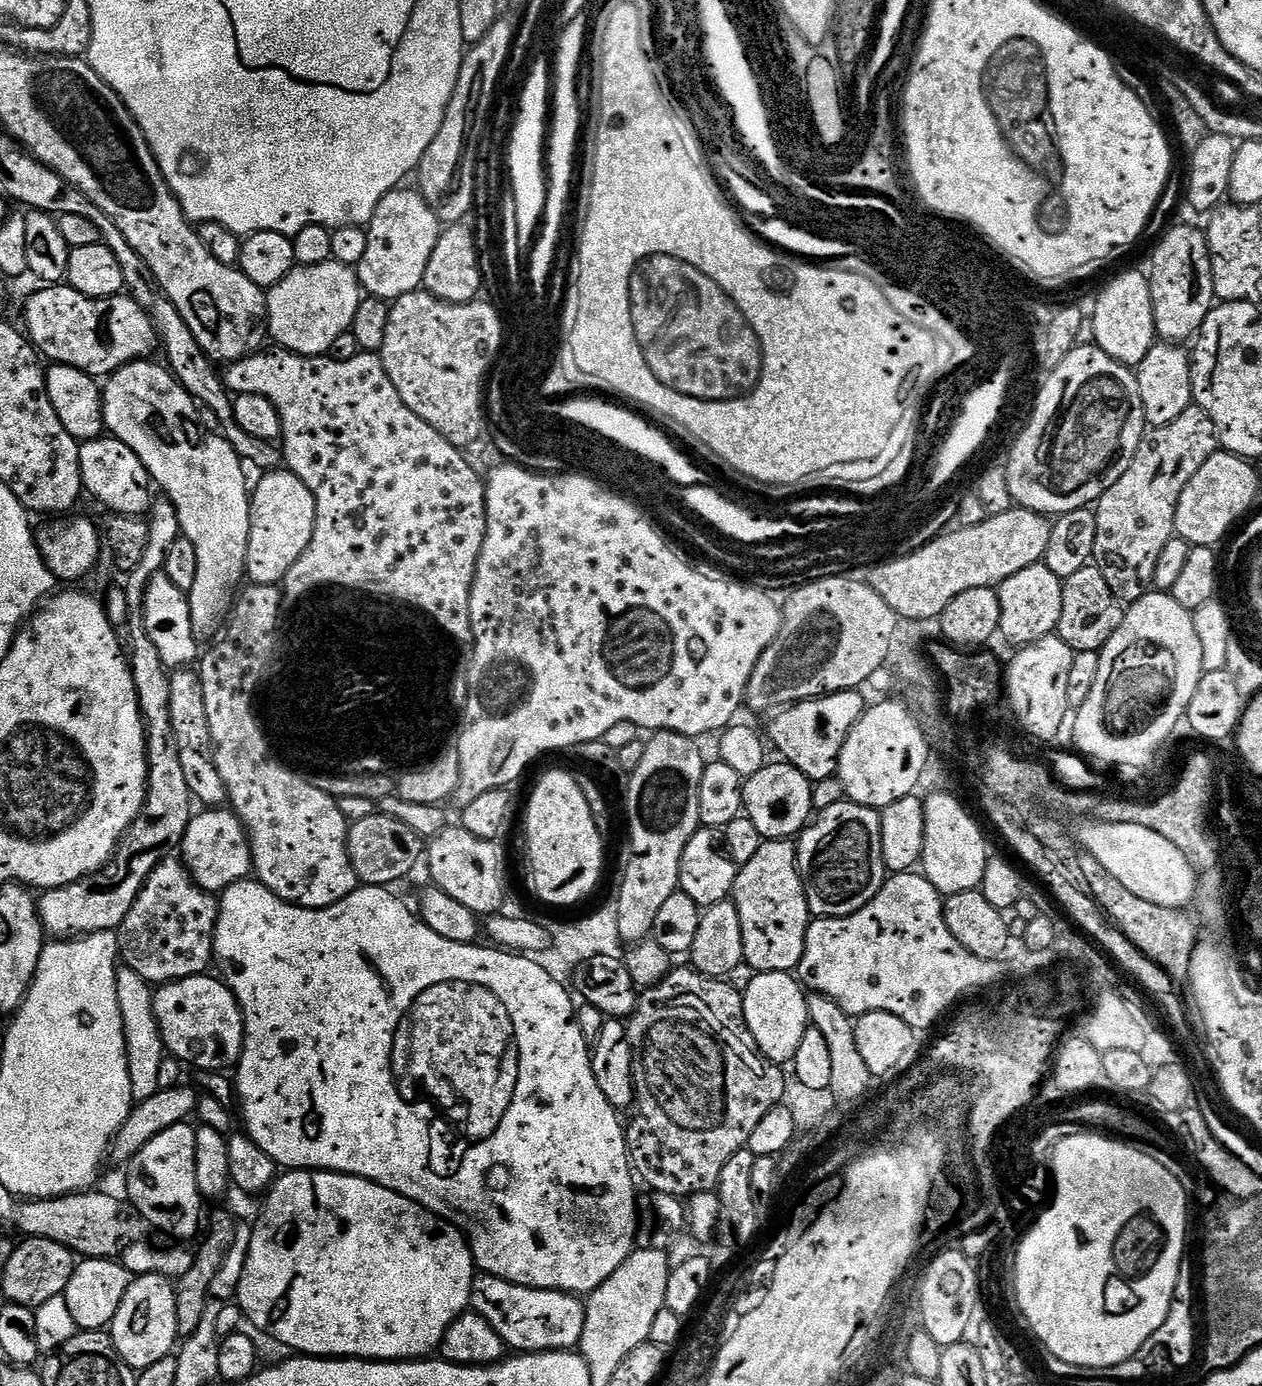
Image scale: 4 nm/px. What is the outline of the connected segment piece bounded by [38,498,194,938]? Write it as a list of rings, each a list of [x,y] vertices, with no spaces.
[[[157,499],[150,509],[147,521],[150,542],[146,544],[146,554],[142,554],[142,562],[138,562],[135,570],[126,576],[131,612],[131,623],[128,624],[126,632],[132,635],[132,648],[130,644],[132,677],[136,683],[136,693],[140,695],[140,706],[148,733],[148,798],[144,802],[140,816],[128,827],[128,831],[116,848],[115,856],[109,863],[92,875],[64,888],[47,889],[39,897],[40,921],[44,923],[45,933],[52,938],[75,938],[119,929],[124,923],[126,914],[130,914],[130,906],[134,906],[142,886],[146,886],[150,874],[167,856],[173,855],[174,850],[179,849],[180,841],[183,840],[194,815],[194,807],[192,808],[194,797],[190,786],[186,784],[179,739],[172,729],[170,712],[172,677],[166,671],[166,665],[154,642],[148,640],[148,631],[144,628],[144,595],[153,578],[163,573],[166,558],[169,557],[174,542],[182,539],[178,510],[171,500]]]

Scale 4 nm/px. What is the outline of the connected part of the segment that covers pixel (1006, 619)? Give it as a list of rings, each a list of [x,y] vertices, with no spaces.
[[[1042,562],[1032,564],[1026,570],[1018,570],[1018,574],[1014,574],[1010,578],[1006,578],[1006,582],[998,585],[1000,594],[1000,630],[999,635],[1005,636],[1010,643],[1015,646],[1023,646],[1025,644],[1033,644],[1042,638],[1053,635],[1060,627],[1060,619],[1062,618],[1062,590],[1064,585],[1060,577],[1055,576],[1049,568]]]

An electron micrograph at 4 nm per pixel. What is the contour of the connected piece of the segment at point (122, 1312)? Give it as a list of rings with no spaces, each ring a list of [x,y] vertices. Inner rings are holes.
[[[159,1272],[137,1275],[126,1292],[126,1298],[122,1300],[122,1306],[118,1306],[118,1314],[114,1314],[112,1319],[110,1325],[112,1341],[118,1354],[122,1354],[124,1361],[133,1370],[154,1366],[156,1362],[173,1355],[181,1339],[176,1284],[168,1280],[171,1279]]]

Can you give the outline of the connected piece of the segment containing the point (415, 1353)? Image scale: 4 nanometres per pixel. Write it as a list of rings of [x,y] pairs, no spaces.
[[[319,1170],[285,1171],[268,1188],[266,1198],[268,1201],[264,1204],[264,1217],[261,1218],[260,1225],[255,1225],[252,1234],[252,1246],[239,1288],[238,1303],[244,1309],[250,1324],[252,1320],[254,1327],[265,1328],[278,1343],[293,1348],[293,1353],[350,1360],[423,1360],[439,1349],[446,1330],[450,1330],[452,1323],[469,1311],[478,1269],[476,1259],[472,1257],[472,1246],[468,1243],[468,1237],[451,1222],[436,1216],[421,1204],[361,1176]]]

